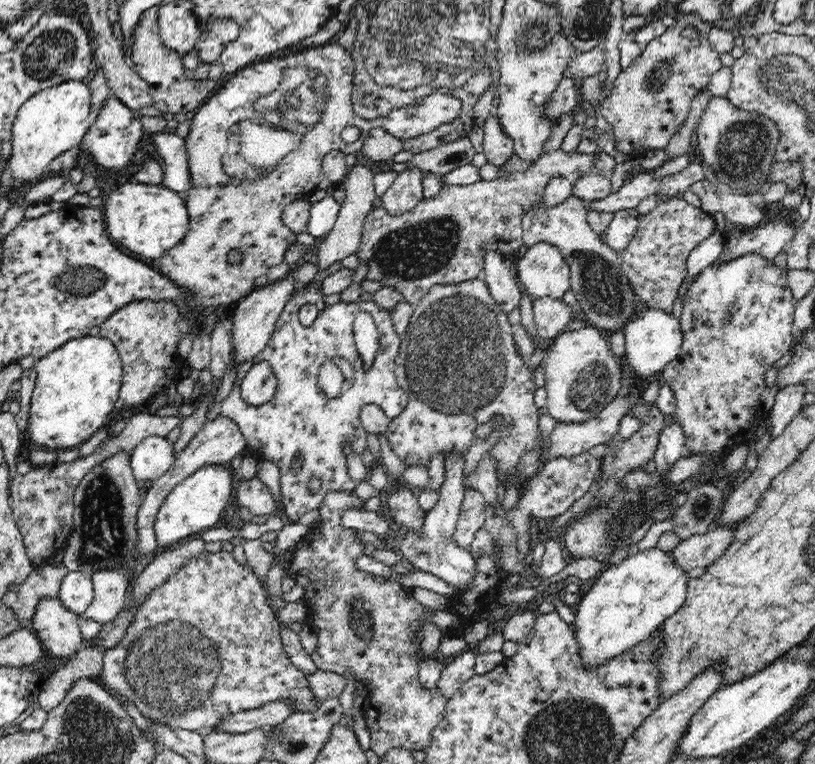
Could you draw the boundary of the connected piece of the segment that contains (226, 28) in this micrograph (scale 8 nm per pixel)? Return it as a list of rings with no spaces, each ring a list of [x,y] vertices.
[[[219,19],[212,25],[206,25],[201,30],[201,36],[196,46],[200,63],[213,65],[221,58],[225,46],[234,42],[240,35],[240,27],[230,19]]]

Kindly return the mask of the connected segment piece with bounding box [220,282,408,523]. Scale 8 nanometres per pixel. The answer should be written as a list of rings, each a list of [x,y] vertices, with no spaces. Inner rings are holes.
[[[308,282],[285,304],[275,324],[272,339],[260,354],[238,366],[235,383],[220,404],[221,415],[232,419],[242,431],[247,454],[257,459],[272,459],[280,469],[280,495],[284,501],[282,515],[294,523],[297,523],[304,513],[319,510],[329,493],[352,492],[356,489],[358,482],[348,474],[342,446],[349,444],[360,456],[367,449],[368,432],[360,420],[362,405],[378,405],[391,419],[405,409],[408,400],[408,393],[398,384],[395,377],[395,362],[401,336],[394,330],[390,309],[382,308],[372,301],[327,305],[324,303],[324,295],[320,293],[320,287],[321,282]],[[306,304],[316,304],[318,309],[318,315],[310,326],[303,326],[298,321],[298,312]],[[362,312],[372,315],[378,331],[377,357],[370,368],[363,367],[353,335],[354,319]],[[341,358],[352,366],[354,376],[349,382],[344,381],[348,388],[344,388],[343,393],[328,396],[318,385],[318,373],[324,362],[334,362],[338,365]],[[262,361],[270,363],[277,378],[277,387],[272,400],[260,406],[252,406],[243,402],[240,382],[254,363]],[[298,454],[301,467],[294,471],[292,462]],[[311,478],[321,481],[320,491],[316,494],[309,492],[307,487]]]

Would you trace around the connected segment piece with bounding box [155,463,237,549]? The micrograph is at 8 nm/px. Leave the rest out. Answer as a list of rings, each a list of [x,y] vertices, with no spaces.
[[[220,463],[205,464],[176,484],[157,514],[155,534],[160,548],[166,549],[179,540],[192,537],[198,532],[204,533],[216,526],[226,510],[226,504],[230,502],[234,488],[232,483],[236,478]]]

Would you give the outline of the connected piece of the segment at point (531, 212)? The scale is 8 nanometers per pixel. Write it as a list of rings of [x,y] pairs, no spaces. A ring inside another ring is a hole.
[[[572,193],[564,202],[556,206],[544,205],[539,200],[523,214],[523,244],[531,247],[537,242],[548,242],[556,246],[563,254],[571,272],[570,288],[576,291],[577,310],[584,312],[591,326],[610,334],[623,326],[642,308],[630,281],[621,269],[618,252],[608,248],[588,224],[586,202]]]

